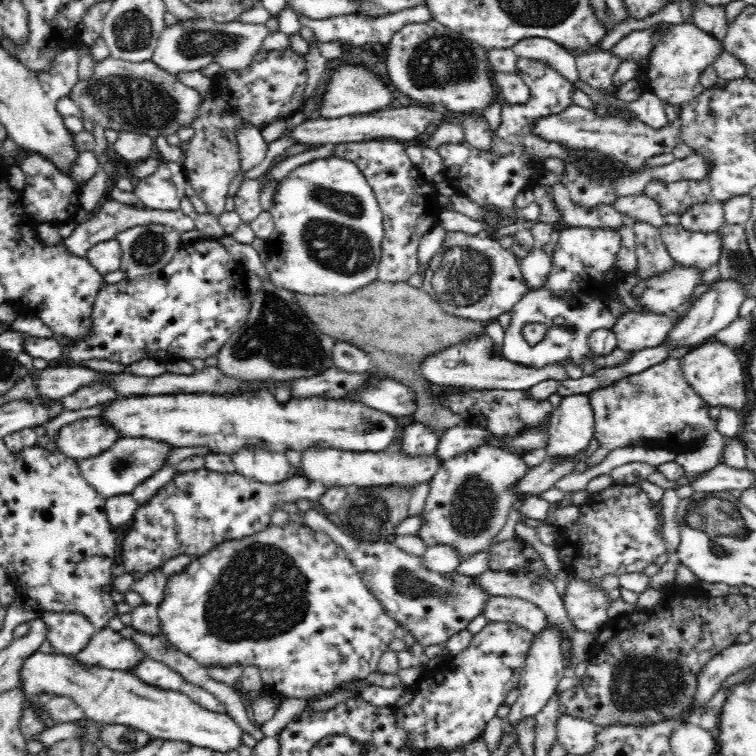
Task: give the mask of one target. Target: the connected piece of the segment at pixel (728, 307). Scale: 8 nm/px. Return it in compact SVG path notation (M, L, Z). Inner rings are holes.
M728 278L718 280L710 288L695 299L691 308L680 318L678 326L666 337L665 344L671 346L688 346L688 344L700 344L710 336L720 333L727 328L734 320L737 320L740 307L746 300L745 286L742 280Z

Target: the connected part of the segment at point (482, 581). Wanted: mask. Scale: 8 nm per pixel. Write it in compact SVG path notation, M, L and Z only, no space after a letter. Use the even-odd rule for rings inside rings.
M488 572L472 578L473 584L478 586L487 596L504 596L504 597L517 597L523 600L532 602L535 606L538 606L542 612L547 616L547 623L550 627L554 627L558 633L560 633L560 653L563 654L563 662L565 662L565 669L567 675L570 675L574 671L572 667L572 635L576 632L575 627L569 621L567 610L563 606L563 602L556 592L556 588L553 582L547 582L546 579L540 579L536 576L525 576L525 574L507 574L506 572Z

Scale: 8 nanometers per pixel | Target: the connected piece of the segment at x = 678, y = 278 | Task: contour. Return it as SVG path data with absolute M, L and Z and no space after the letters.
M674 262L674 266L668 268L666 272L652 278L640 279L638 285L632 290L632 294L640 300L642 306L646 306L652 313L669 314L669 311L678 308L692 296L694 288L702 283L703 272L704 270L699 268Z

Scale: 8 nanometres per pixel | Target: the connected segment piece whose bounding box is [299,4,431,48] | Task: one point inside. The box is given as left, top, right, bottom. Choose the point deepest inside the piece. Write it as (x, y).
(358, 30)

